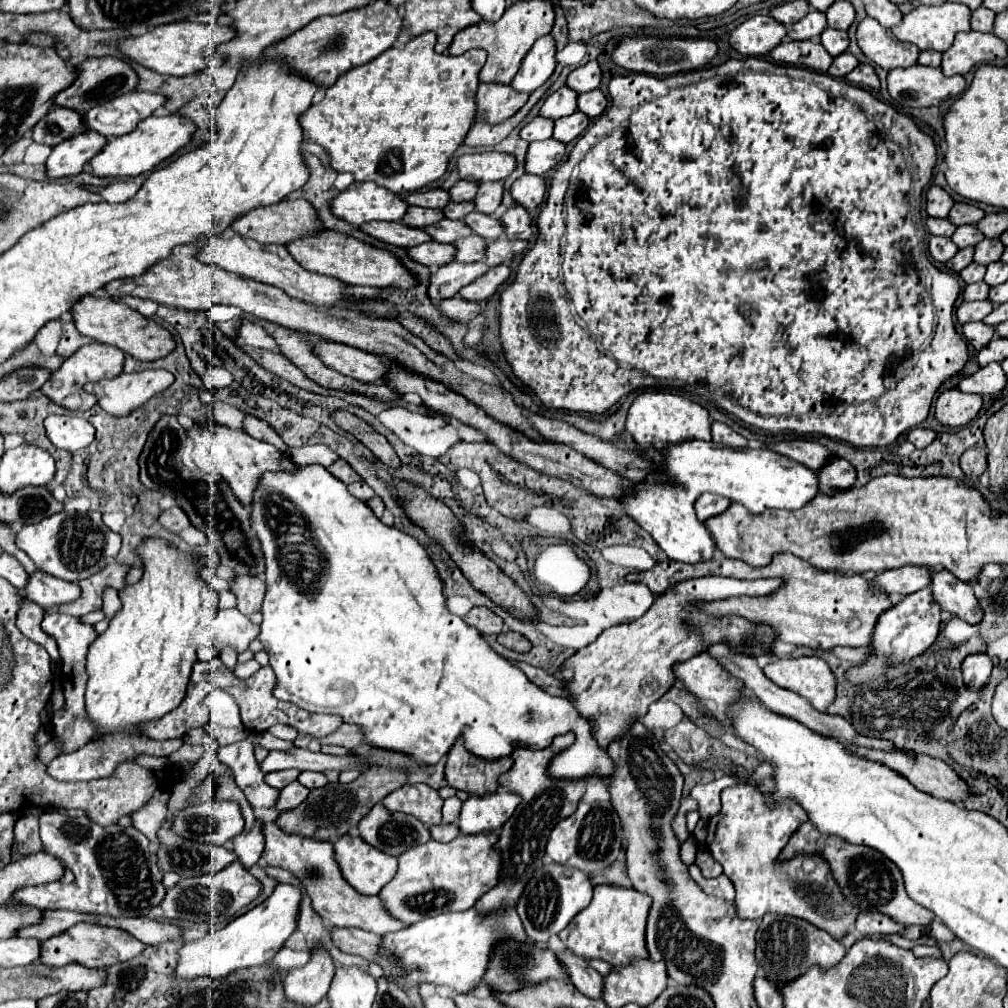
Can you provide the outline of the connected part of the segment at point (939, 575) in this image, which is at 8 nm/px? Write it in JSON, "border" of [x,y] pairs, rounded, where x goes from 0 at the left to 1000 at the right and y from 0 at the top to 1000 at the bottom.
{"border":[[[939,565],[924,567],[924,587],[934,605],[949,609],[961,619],[969,619],[975,613],[975,605],[969,599],[965,583]]]}

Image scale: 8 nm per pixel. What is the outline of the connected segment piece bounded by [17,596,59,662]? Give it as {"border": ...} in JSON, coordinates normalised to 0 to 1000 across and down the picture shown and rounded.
{"border":[[[27,591],[21,593],[21,603],[17,607],[17,623],[33,637],[41,639],[53,657],[59,655],[59,647],[57,647],[57,639],[53,633],[49,633],[43,625],[41,625],[41,613],[43,613],[45,605],[41,601],[37,601],[35,597],[31,597]]]}

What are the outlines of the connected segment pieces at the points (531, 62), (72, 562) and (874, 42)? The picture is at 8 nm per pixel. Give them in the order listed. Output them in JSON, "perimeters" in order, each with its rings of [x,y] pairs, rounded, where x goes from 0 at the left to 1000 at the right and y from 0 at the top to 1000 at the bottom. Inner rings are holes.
{"perimeters":[[[[543,34],[539,38],[535,38],[529,48],[523,52],[515,71],[511,73],[511,77],[507,79],[507,87],[511,91],[519,91],[519,93],[529,93],[537,83],[541,83],[545,79],[545,75],[551,69],[551,42],[549,38]]],[[[63,506],[43,514],[37,520],[25,520],[17,530],[17,542],[35,558],[41,567],[47,567],[66,577],[78,577],[96,569],[96,565],[102,565],[116,552],[120,532],[102,520],[98,508],[68,510]],[[66,518],[72,518],[70,528],[66,524]]],[[[858,18],[850,26],[850,44],[866,63],[878,69],[886,69],[890,65],[906,65],[912,58],[910,46],[886,38],[886,32],[882,28],[876,28],[866,18]]]]}

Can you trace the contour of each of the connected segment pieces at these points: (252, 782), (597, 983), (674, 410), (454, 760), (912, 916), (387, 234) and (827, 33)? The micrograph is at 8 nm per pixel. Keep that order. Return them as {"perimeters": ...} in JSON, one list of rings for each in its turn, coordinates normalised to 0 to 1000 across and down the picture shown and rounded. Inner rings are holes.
{"perimeters":[[[[249,726],[243,734],[239,736],[233,736],[233,738],[227,738],[227,740],[221,740],[217,742],[217,752],[221,758],[225,758],[229,764],[231,764],[231,770],[233,770],[233,776],[235,780],[243,786],[247,798],[251,800],[251,805],[254,812],[259,812],[263,815],[273,814],[275,808],[272,805],[273,796],[277,790],[277,784],[273,782],[267,782],[263,774],[263,768],[259,766],[255,754],[253,754],[253,748],[251,744],[253,742],[265,742],[265,744],[281,744],[281,742],[287,742],[287,740],[293,740],[291,736],[283,736],[283,734],[277,734],[277,732],[271,732],[271,728],[267,726]]],[[[561,942],[553,944],[553,948],[557,950],[561,962],[564,962],[564,970],[572,978],[572,982],[582,986],[584,990],[598,990],[598,968],[590,960],[586,960],[580,950],[574,950]]],[[[636,389],[624,409],[622,409],[622,423],[620,427],[638,442],[652,442],[658,438],[678,438],[684,435],[693,435],[693,437],[705,437],[705,427],[703,427],[703,411],[697,403],[666,389]]],[[[457,734],[449,738],[441,756],[443,778],[453,784],[463,784],[467,788],[481,788],[493,784],[495,768],[503,766],[509,760],[509,752],[479,754],[467,748]]],[[[803,815],[795,817],[787,829],[783,831],[781,839],[775,843],[771,855],[781,855],[791,849],[813,849],[820,855],[824,869],[828,871],[834,887],[838,893],[846,895],[854,903],[870,903],[886,911],[890,917],[912,917],[912,919],[922,919],[926,915],[926,905],[918,903],[914,897],[906,895],[898,887],[898,879],[894,875],[894,863],[882,855],[876,847],[870,847],[870,843],[862,839],[846,839],[840,835],[834,835],[830,831],[818,831],[816,827],[811,827]]],[[[364,220],[362,224],[358,224],[358,228],[378,240],[402,244],[402,246],[408,246],[412,242],[420,242],[420,240],[428,238],[422,228],[408,226],[398,220],[396,222],[394,220]]],[[[820,28],[816,30],[814,34],[814,44],[818,46],[818,50],[824,54],[824,56],[832,56],[840,50],[842,46],[842,38],[840,38],[840,32],[836,30],[826,30],[826,28]]]]}

